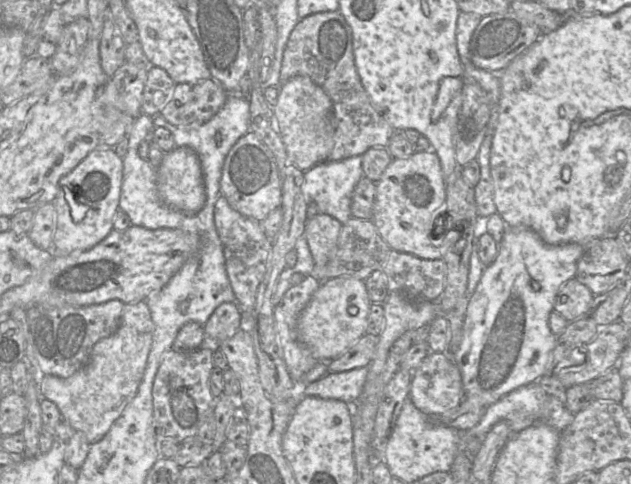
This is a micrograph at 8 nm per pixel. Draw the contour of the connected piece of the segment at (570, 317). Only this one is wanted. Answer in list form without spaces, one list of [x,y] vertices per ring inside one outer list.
[[[574,277],[560,288],[554,303],[554,311],[568,322],[574,321],[590,309],[594,296],[587,286]]]

